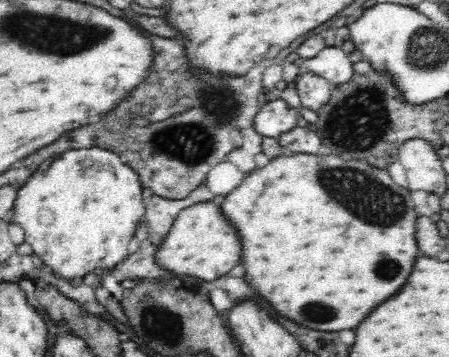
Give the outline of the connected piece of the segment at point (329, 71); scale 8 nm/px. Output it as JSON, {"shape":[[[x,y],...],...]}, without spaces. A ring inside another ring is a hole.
{"shape":[[[326,47],[314,58],[299,59],[297,63],[301,71],[317,74],[334,86],[346,84],[353,75],[353,62],[341,47]]]}

